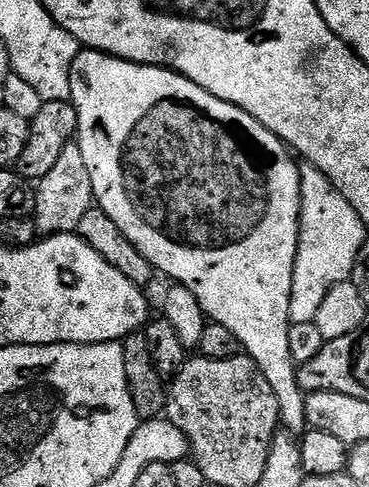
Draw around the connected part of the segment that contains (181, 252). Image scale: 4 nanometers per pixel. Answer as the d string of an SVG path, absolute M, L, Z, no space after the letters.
M79 49L76 60L72 64L72 72L70 73L70 101L74 103L74 107L78 113L76 141L80 152L84 152L84 165L88 167L88 176L92 176L92 192L94 193L94 201L97 209L104 211L108 216L112 216L112 221L116 223L116 228L120 228L120 232L124 232L124 236L128 236L128 240L132 240L132 244L136 244L140 256L144 256L149 260L159 275L167 274L171 278L169 280L171 283L188 288L188 292L192 292L192 296L196 296L196 300L200 300L200 308L206 313L206 317L210 322L224 324L224 328L228 328L228 332L232 332L232 336L236 336L239 347L258 365L260 372L264 376L264 380L268 380L268 384L272 384L272 393L276 396L278 417L281 425L295 436L305 434L308 429L306 424L306 394L298 386L296 364L292 360L292 352L288 352L288 332L290 331L291 324L290 301L292 300L292 276L294 275L294 261L296 260L296 252L298 251L298 226L300 224L300 212L302 211L302 201L300 200L300 176L302 172L295 155L291 153L285 142L281 142L272 132L268 132L268 128L264 128L264 124L260 124L248 112L244 112L236 104L225 102L216 96L212 96L212 92L208 92L204 88L192 84L192 80L188 80L182 74L177 74L175 70L168 70L160 66L141 66L138 62L126 62L122 58L113 58L110 54L103 54L101 50Z

